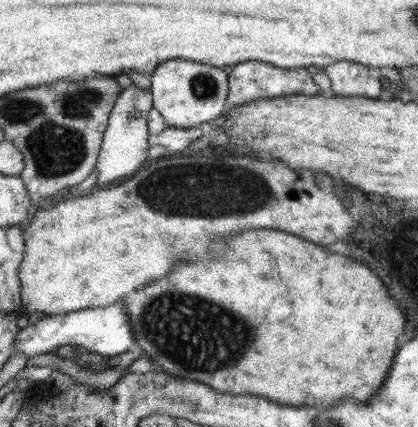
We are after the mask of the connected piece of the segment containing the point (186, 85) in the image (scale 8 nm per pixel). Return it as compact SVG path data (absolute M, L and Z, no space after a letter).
M164 60L150 75L150 80L154 107L162 114L167 126L174 128L206 126L226 112L229 80L221 68L192 60Z

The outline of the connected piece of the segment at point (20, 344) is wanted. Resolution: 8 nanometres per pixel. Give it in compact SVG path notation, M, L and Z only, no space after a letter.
M122 301L108 307L86 308L64 315L47 315L16 335L13 354L20 352L32 357L36 354L54 352L60 346L71 344L71 346L77 346L86 351L115 357L127 352L136 344L130 322L129 313Z

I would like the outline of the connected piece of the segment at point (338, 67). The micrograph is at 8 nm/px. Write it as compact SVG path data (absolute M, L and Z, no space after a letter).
M348 59L330 63L325 68L334 94L346 98L366 97L378 99L382 93L379 78L370 75L366 65Z

